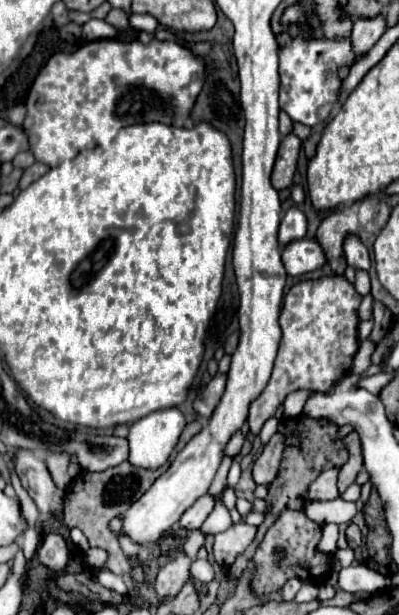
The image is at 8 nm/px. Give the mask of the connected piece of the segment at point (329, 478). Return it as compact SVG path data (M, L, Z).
M327 469L323 471L315 483L311 483L309 487L309 499L311 501L329 501L329 499L337 499L339 491L337 491L337 473L339 469Z

